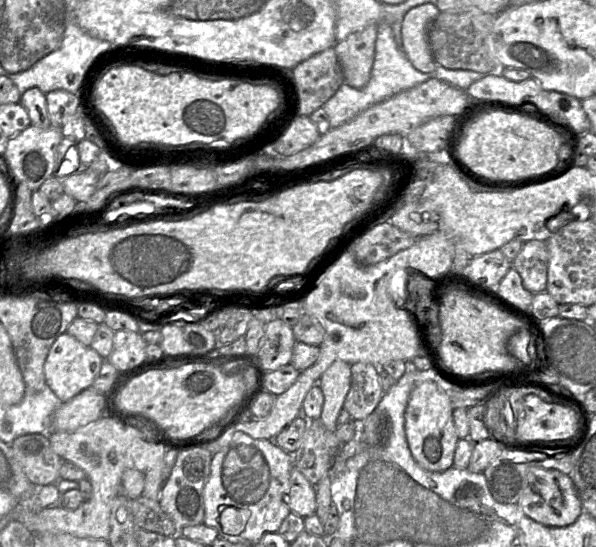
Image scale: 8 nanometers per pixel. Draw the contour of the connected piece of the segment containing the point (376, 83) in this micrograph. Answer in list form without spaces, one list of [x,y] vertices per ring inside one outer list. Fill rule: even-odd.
[[[386,23],[378,25],[375,46],[375,58],[368,84],[362,89],[356,89],[343,83],[338,91],[324,105],[331,128],[337,128],[352,120],[369,107],[378,104],[392,96],[411,89],[432,78],[432,73],[418,71],[395,42],[392,26]]]

